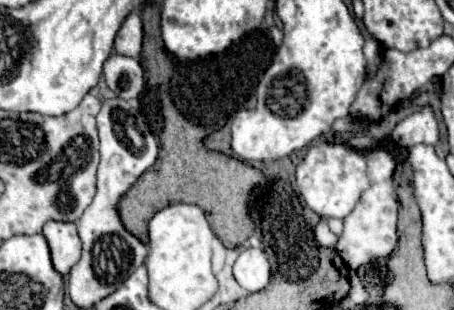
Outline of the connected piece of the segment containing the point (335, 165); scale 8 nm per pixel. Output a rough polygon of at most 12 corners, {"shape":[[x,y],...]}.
{"shape":[[320,142],[296,166],[304,202],[346,218],[368,188],[348,144]]}

